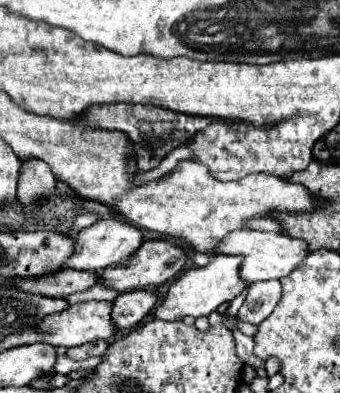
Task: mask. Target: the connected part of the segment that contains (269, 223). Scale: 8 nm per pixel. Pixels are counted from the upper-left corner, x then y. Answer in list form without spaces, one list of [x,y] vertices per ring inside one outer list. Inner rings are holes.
[[[259,218],[255,222],[247,222],[247,228],[253,228],[253,230],[277,230],[277,232],[281,232],[281,226],[273,218]]]

